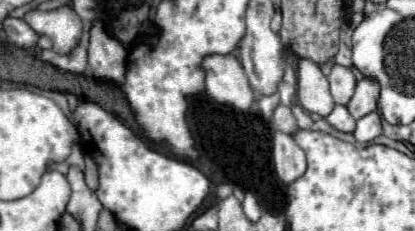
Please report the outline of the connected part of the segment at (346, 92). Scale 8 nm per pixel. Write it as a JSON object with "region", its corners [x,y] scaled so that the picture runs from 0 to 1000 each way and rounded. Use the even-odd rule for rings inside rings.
{"region":[[[802,277],[798,320],[793,320],[793,364],[798,364],[798,416],[802,416],[802,433],[812,450],[836,459],[836,442],[846,433],[846,416],[855,398],[860,338],[855,338],[855,312],[846,294]]]}

